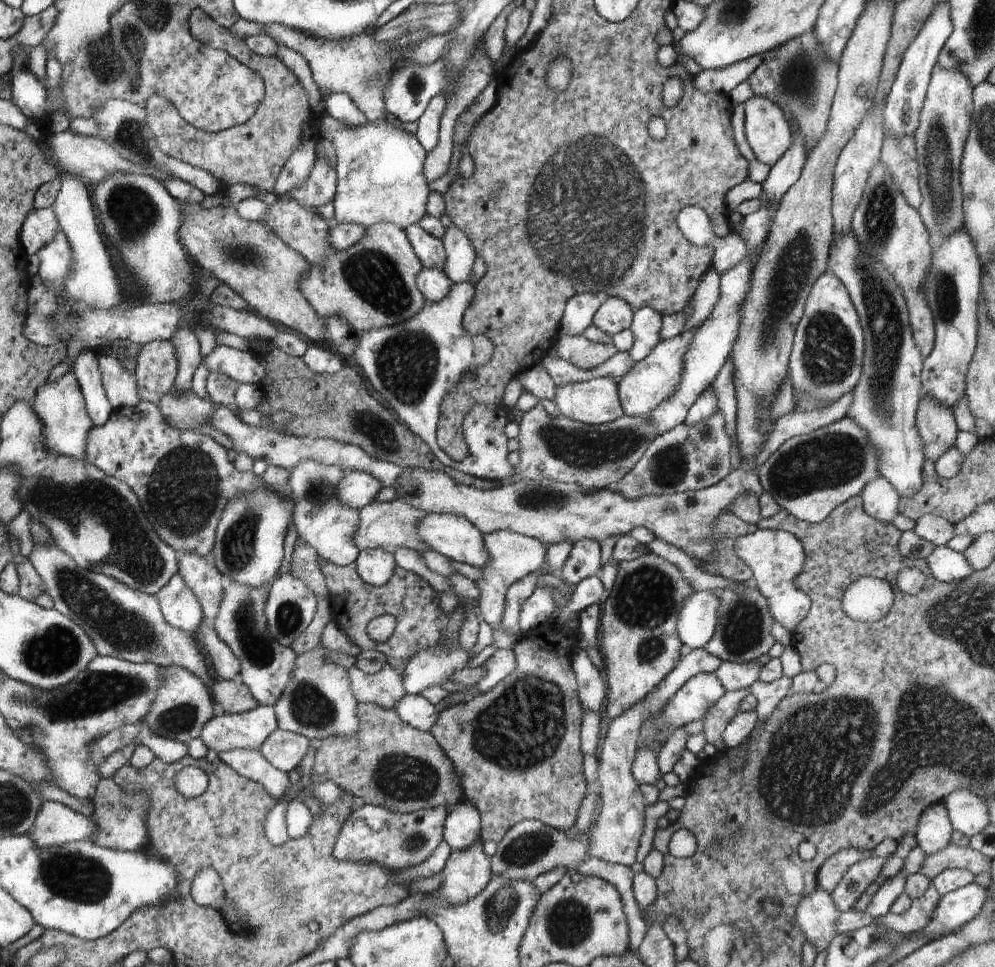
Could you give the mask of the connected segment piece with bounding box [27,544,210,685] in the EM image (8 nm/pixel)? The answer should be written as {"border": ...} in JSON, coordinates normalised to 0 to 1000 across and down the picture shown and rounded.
{"border":[[[54,563],[34,565],[32,573],[27,578],[41,596],[46,614],[54,622],[53,629],[73,641],[90,658],[98,677],[117,679],[133,687],[155,686],[167,691],[177,687],[177,689],[183,689],[189,695],[193,695],[195,699],[199,700],[199,703],[204,703],[206,708],[209,706],[211,703],[210,694],[204,680],[205,676],[200,672],[195,656],[183,654],[183,651],[171,647],[164,638],[156,615],[135,610],[135,608],[131,608],[131,606],[127,606],[127,604],[123,604],[123,602],[119,602],[107,594],[84,588],[82,585],[79,586],[77,579],[72,579],[68,573]]]}

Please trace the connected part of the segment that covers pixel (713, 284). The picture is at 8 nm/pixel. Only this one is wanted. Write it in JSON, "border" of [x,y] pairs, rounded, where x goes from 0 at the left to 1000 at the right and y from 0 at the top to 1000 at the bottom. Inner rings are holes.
{"border":[[[716,279],[710,280],[708,285],[702,292],[702,298],[697,306],[694,308],[693,327],[689,329],[687,341],[695,341],[699,339],[704,333],[708,333],[714,329],[722,308],[724,308],[725,285],[722,281]]]}

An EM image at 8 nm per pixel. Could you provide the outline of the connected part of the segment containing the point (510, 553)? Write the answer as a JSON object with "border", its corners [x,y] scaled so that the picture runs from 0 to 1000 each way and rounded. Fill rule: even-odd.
{"border":[[[509,549],[485,552],[484,558],[486,558],[486,567],[488,567],[492,579],[482,589],[484,600],[477,602],[480,610],[482,610],[480,629],[482,629],[482,635],[484,635],[484,639],[486,639],[488,645],[494,651],[498,651],[501,645],[505,643],[511,607],[527,598],[527,596],[531,596],[533,592],[539,592],[541,587],[545,587],[547,581],[549,581],[547,577],[551,574],[549,571],[551,566],[547,565],[543,558],[539,558],[538,556],[531,556],[530,554],[523,554],[522,552],[517,552],[517,550]]]}

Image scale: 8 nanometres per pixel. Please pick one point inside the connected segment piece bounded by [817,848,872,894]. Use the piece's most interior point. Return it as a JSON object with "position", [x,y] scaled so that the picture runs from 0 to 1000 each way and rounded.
{"position":[834,904]}

